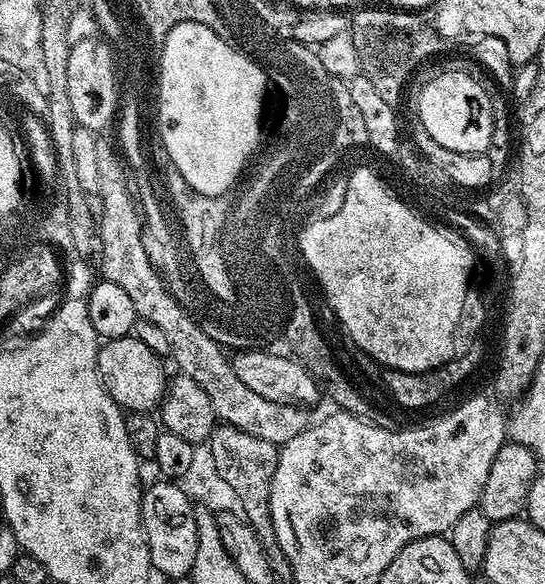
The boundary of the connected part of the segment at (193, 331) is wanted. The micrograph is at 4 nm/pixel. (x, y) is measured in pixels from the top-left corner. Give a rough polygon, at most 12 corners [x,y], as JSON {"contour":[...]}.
{"contour":[[150,256],[134,262],[137,318],[170,336],[171,361],[221,423],[285,446],[302,406],[258,396],[180,307]]}

